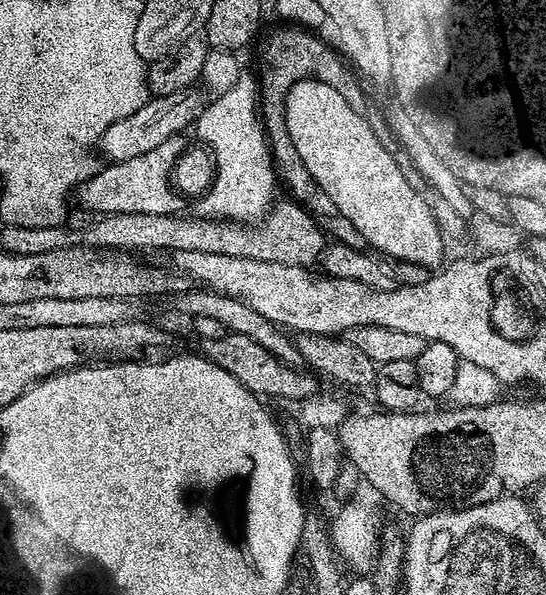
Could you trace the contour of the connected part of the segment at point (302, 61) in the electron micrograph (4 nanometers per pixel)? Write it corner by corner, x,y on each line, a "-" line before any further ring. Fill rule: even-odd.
292,30
296,32
278,32
266,44
266,53
262,56
262,76
260,75
260,115
262,120
270,120
270,128
266,131
266,138
270,141
271,156
278,152
274,164
282,164
282,168
302,168
304,158
294,164
286,164
282,156
300,156
296,148
290,148
292,134
288,134
286,125
286,98
290,95
290,87
301,80
319,80
336,90
354,88
359,77
348,67
347,61
341,55
333,52
331,45
324,39
317,40
317,35
306,30
-
350,72
351,73
350,73
-
282,148
290,148
290,152
282,152

